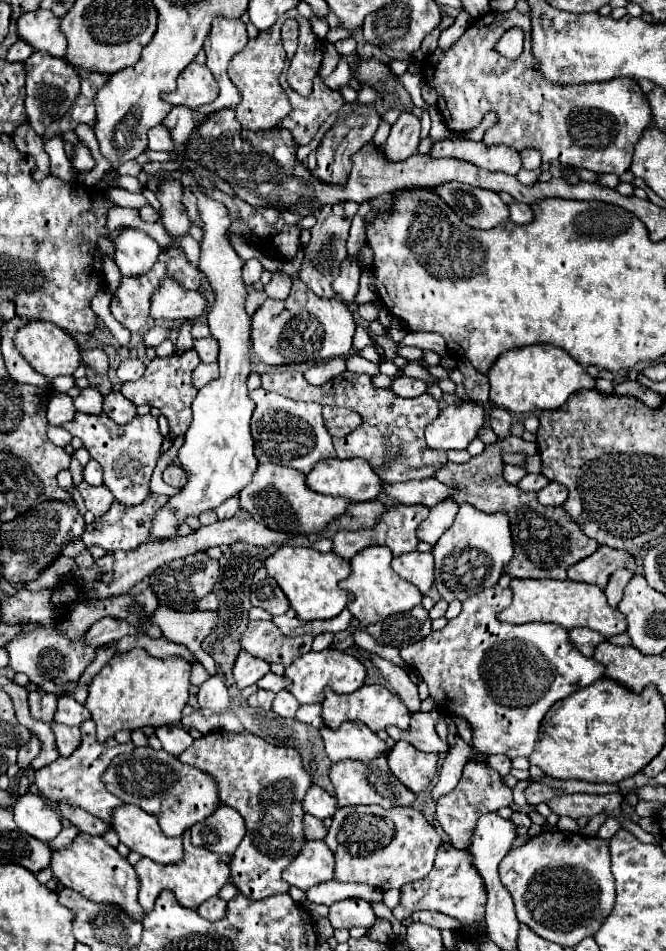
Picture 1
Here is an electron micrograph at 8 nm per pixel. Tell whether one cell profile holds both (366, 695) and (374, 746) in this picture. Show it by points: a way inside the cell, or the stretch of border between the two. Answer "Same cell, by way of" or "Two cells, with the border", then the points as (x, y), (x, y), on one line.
Two cells, with the border (322, 727), (335, 731), (343, 722), (357, 721), (362, 722), (369, 730), (379, 734)

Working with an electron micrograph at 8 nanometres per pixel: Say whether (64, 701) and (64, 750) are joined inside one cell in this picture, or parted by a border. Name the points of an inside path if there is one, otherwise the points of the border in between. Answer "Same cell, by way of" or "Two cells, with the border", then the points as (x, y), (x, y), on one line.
Two cells, with the border (52, 723), (56, 723), (56, 725), (80, 727)

